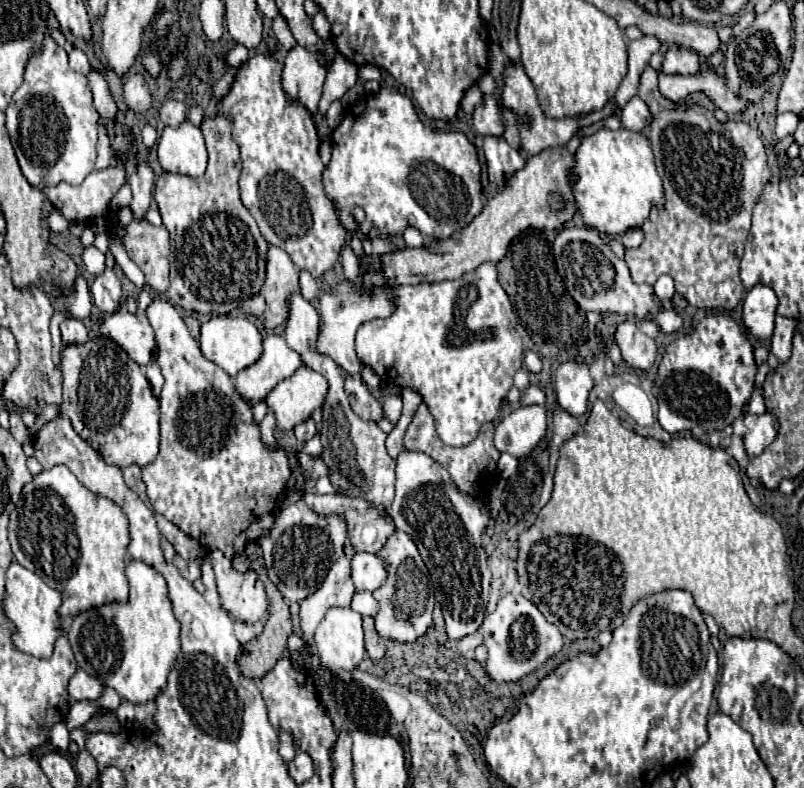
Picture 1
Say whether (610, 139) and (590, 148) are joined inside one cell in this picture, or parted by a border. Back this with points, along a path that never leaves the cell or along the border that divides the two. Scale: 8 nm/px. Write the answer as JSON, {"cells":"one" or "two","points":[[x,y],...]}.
{"cells":"one","points":[[604,152]]}

